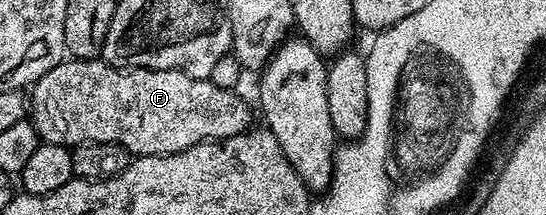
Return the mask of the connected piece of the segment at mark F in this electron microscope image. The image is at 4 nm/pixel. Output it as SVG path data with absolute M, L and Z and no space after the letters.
M62 60L38 82L32 83L27 110L42 142L70 148L85 142L114 142L130 155L174 154L200 142L239 136L250 129L249 106L237 90L219 88L208 78L192 78L181 70L139 70L118 68L104 60Z

